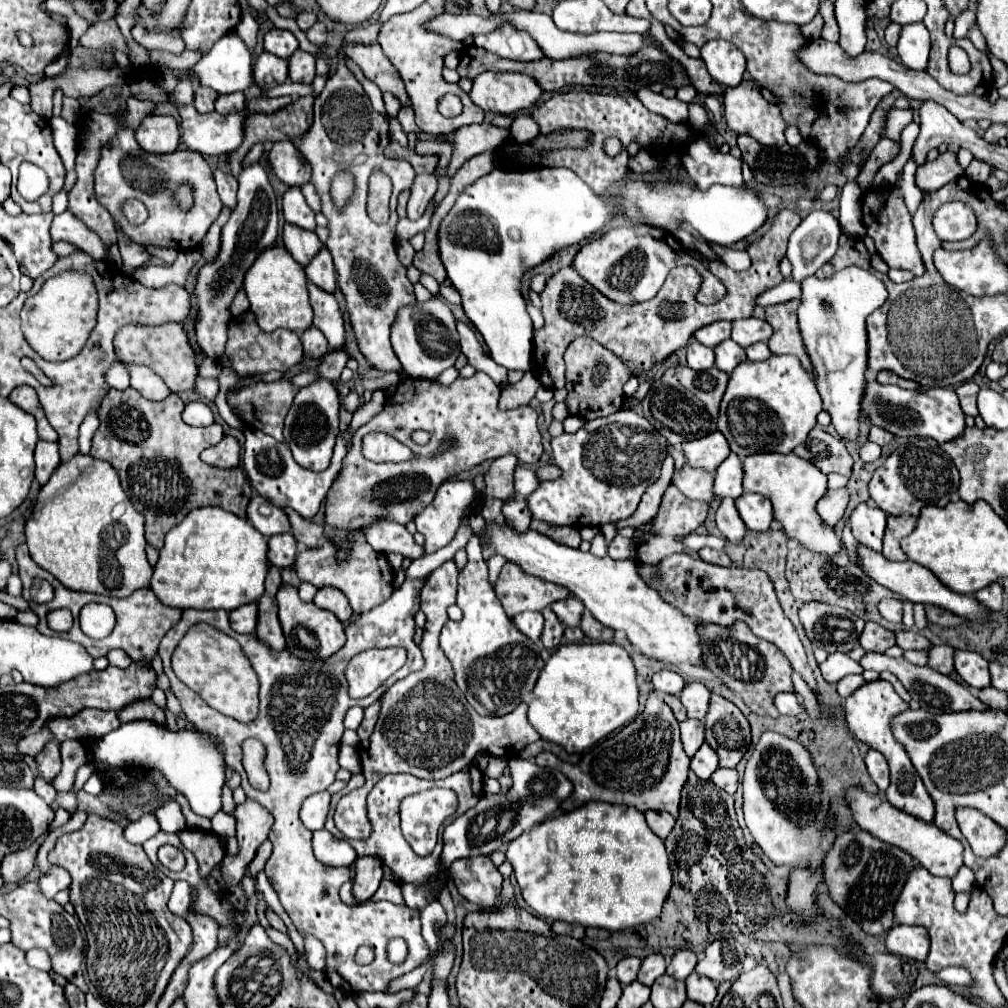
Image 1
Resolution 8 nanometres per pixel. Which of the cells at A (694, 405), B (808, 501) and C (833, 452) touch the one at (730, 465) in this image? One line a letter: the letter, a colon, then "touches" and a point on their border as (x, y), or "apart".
A: apart
B: touches (743, 476)
C: apart

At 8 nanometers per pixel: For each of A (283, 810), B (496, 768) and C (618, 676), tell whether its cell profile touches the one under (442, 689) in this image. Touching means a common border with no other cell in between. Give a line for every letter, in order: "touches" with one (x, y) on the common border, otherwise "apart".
A: touches (407, 675)
B: touches (500, 756)
C: touches (530, 724)

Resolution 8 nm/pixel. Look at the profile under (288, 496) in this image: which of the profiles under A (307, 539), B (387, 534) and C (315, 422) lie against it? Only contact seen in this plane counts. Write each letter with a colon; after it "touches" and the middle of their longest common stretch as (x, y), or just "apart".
A: touches (298, 513)
B: apart
C: touches (309, 468)

